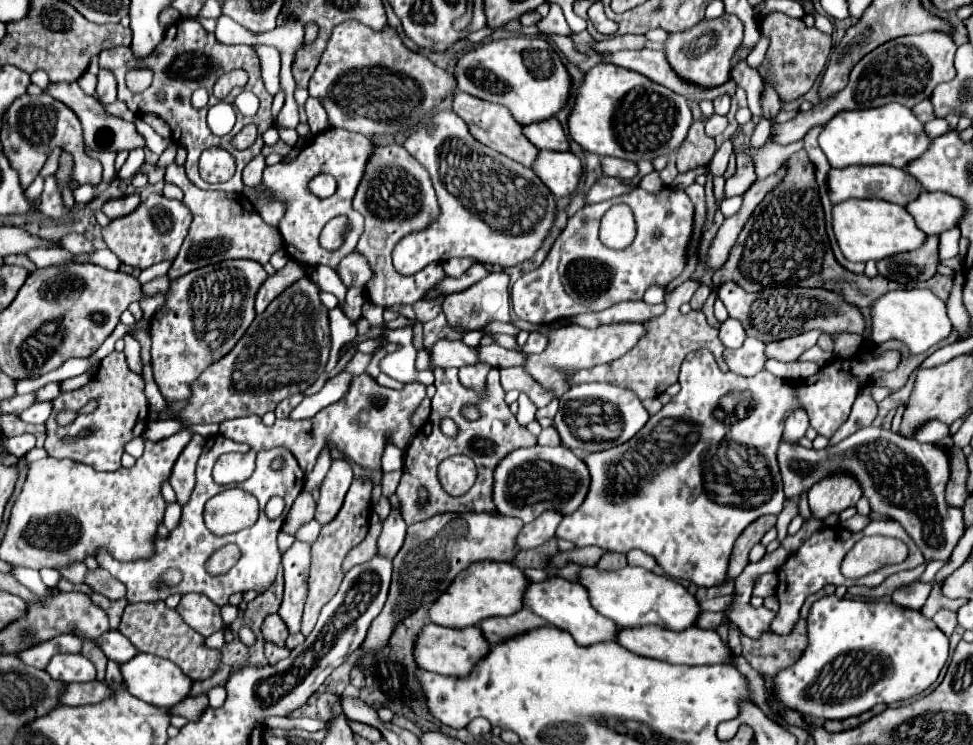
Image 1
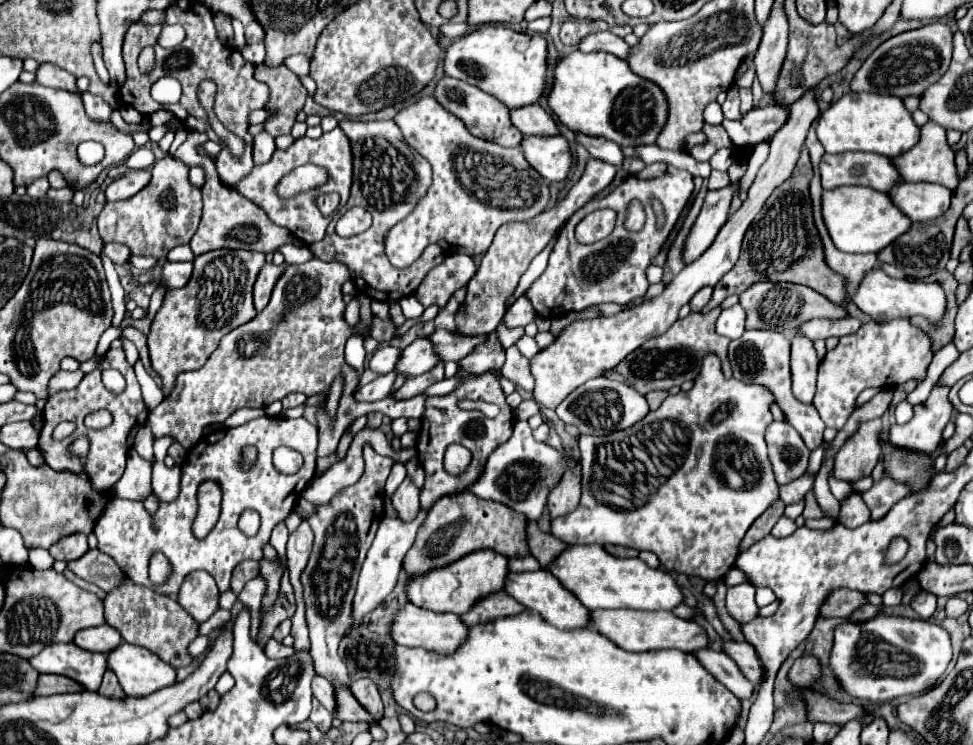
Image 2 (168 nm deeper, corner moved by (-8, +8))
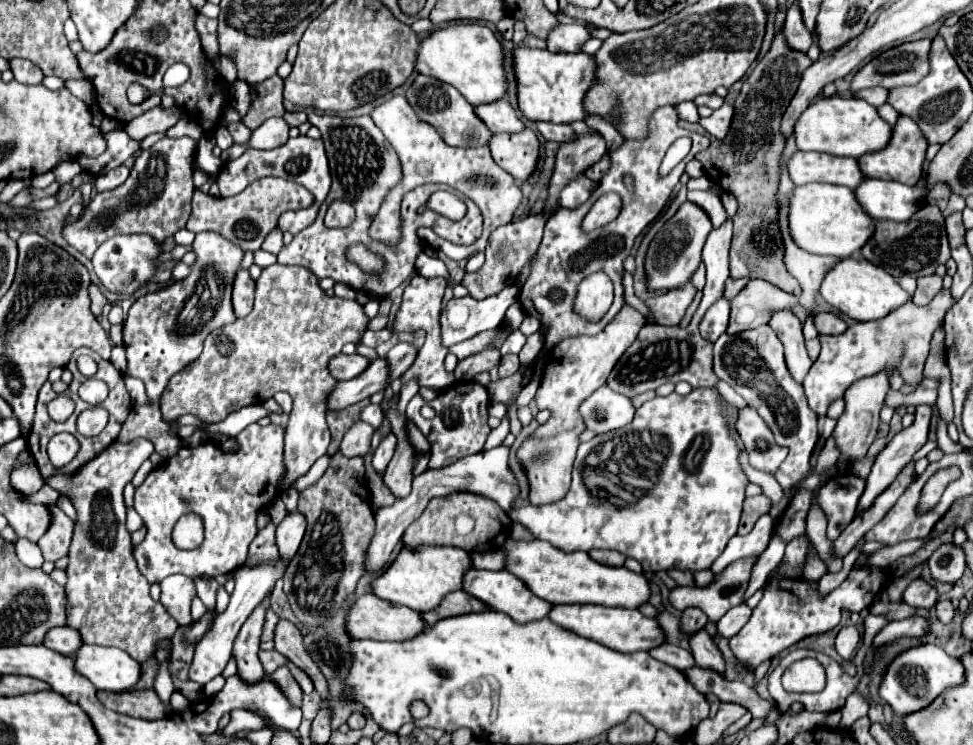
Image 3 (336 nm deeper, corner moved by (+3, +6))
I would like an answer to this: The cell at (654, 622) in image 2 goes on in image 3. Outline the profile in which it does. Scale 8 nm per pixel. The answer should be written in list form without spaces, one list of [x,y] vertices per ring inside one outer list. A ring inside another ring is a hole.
[[[552,605],[548,619],[556,625],[570,629],[578,635],[584,635],[600,645],[606,645],[614,651],[650,651],[664,643],[664,631],[660,629],[656,619],[644,617],[638,609],[616,609],[604,605]]]

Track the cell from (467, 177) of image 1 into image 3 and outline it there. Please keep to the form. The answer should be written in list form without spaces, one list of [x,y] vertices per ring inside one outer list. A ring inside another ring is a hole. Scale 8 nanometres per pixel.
[[[398,95],[392,97],[388,101],[384,101],[382,105],[378,105],[372,113],[370,113],[372,121],[376,123],[376,127],[380,127],[380,131],[384,133],[384,137],[388,139],[388,143],[392,145],[392,149],[398,153],[400,159],[400,169],[402,169],[402,179],[398,185],[394,185],[388,195],[384,197],[380,211],[376,213],[372,227],[370,227],[370,235],[374,239],[380,239],[384,243],[396,243],[400,239],[400,201],[404,197],[404,193],[408,193],[410,189],[424,185],[424,183],[446,183],[452,185],[454,189],[462,191],[466,197],[470,197],[482,211],[484,217],[484,233],[482,237],[472,243],[472,245],[454,245],[450,241],[444,241],[442,237],[438,237],[432,229],[428,227],[420,227],[418,229],[418,237],[428,245],[434,247],[436,251],[444,251],[446,257],[450,259],[468,259],[470,255],[484,251],[488,235],[512,221],[512,215],[516,211],[516,207],[522,201],[522,191],[516,185],[516,181],[512,177],[508,177],[508,173],[504,173],[490,157],[488,147],[476,147],[476,149],[458,149],[458,147],[448,147],[444,145],[444,141],[440,141],[440,135],[430,129],[430,125],[424,125],[424,121],[420,121],[414,113],[414,109],[408,105],[408,101]]]

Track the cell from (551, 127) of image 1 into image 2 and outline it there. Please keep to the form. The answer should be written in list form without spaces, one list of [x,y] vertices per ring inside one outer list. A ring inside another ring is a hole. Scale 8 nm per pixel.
[[[539,103],[527,105],[521,109],[511,111],[511,121],[523,135],[539,135],[539,137],[551,137],[559,135],[559,127],[549,111],[545,111]]]

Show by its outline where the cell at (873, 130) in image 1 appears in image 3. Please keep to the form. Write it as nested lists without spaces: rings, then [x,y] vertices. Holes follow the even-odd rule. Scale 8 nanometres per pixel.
[[[822,97],[816,99],[796,121],[794,125],[794,139],[796,139],[796,147],[800,151],[822,151],[822,153],[830,153],[830,155],[838,155],[838,157],[862,157],[864,153],[872,153],[878,149],[884,149],[884,145],[888,145],[892,135],[892,127],[878,115],[876,107],[872,107],[870,103],[862,101],[862,99],[854,99],[854,97]]]

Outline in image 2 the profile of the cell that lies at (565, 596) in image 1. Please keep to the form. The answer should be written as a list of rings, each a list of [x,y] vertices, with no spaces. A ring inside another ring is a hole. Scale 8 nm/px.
[[[545,569],[533,573],[511,573],[507,579],[507,593],[527,609],[537,611],[543,619],[549,619],[549,623],[559,629],[571,631],[591,625],[591,611],[575,595],[571,595],[571,591],[567,591],[567,587],[563,587],[563,583],[553,573]]]

